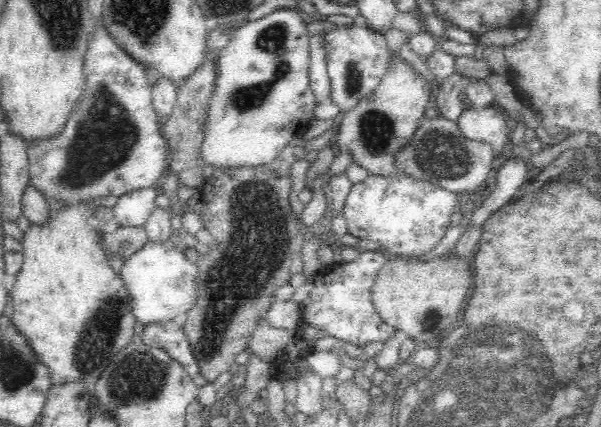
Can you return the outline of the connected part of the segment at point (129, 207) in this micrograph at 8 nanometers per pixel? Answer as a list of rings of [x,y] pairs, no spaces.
[[[158,187],[137,189],[121,195],[112,207],[112,214],[121,227],[141,226],[156,208]]]

